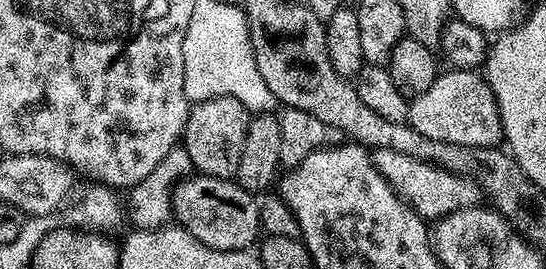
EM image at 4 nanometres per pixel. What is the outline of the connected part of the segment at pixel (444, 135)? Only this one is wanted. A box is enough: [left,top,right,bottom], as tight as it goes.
[407,69,502,147]

